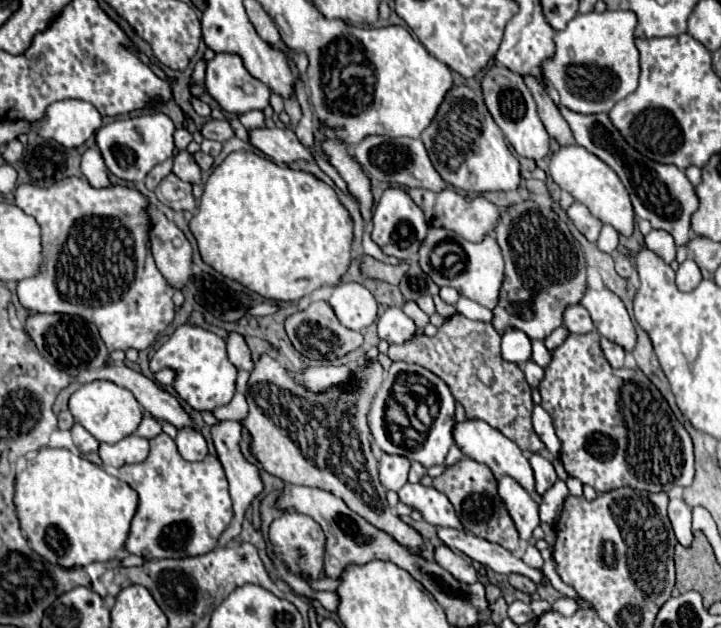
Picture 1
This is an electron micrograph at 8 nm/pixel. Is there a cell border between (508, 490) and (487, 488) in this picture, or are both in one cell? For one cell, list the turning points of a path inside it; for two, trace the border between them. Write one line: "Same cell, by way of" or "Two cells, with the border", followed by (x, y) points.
Two cells, with the border (498, 479), (499, 496), (505, 501), (507, 510), (513, 519), (522, 543)

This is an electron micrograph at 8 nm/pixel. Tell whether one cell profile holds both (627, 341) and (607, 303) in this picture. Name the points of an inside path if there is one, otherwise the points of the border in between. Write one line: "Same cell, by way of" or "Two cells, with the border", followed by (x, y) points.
Same cell, by way of (617, 322)

